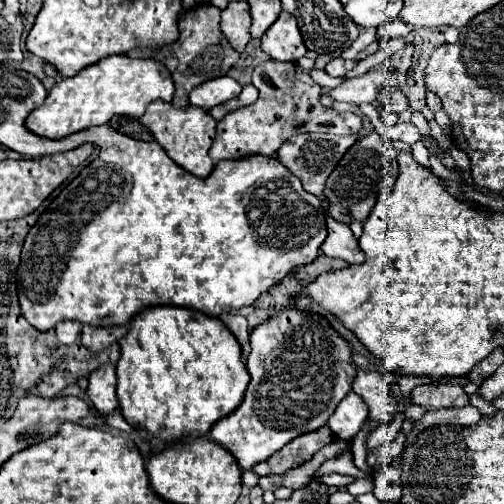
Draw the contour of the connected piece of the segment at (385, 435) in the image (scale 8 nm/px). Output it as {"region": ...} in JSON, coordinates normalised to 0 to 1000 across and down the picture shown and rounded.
{"region":[[[788,819],[776,839],[770,843],[762,843],[762,847],[750,847],[746,855],[738,855],[734,863],[730,863],[730,871],[726,871],[726,883],[766,883],[766,879],[774,879],[780,875],[798,845],[804,823],[802,819]]]}

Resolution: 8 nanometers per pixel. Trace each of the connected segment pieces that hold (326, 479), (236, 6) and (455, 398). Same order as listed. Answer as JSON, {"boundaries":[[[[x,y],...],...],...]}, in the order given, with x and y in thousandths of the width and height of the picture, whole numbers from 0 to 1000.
{"boundaries":[[[[653,940],[653,942],[639,942],[631,944],[633,956],[655,966],[655,964],[688,964],[690,960],[698,958],[704,948],[692,942],[677,942],[677,940]]],[[[456,2],[456,10],[440,22],[437,62],[444,62],[444,73],[452,73],[460,97],[472,105],[484,101],[488,85],[496,81],[496,26],[492,6]]],[[[869,760],[833,764],[817,776],[813,800],[841,808],[845,815],[865,815],[881,808],[921,808],[929,804],[929,784],[909,760]]]]}

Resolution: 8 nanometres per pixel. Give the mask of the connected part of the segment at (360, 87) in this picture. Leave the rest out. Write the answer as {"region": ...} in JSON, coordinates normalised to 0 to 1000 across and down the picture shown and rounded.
{"region":[[[746,137],[746,141],[730,141],[714,153],[687,157],[675,173],[655,177],[651,188],[667,200],[687,200],[687,204],[702,204],[702,208],[742,204],[742,200],[750,200],[750,188],[762,177],[762,169],[766,169],[766,145],[758,137]]]}

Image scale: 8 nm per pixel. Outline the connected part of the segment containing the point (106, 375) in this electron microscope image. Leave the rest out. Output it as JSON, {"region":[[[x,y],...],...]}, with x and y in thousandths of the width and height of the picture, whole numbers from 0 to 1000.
{"region":[[[210,720],[198,724],[190,736],[179,740],[179,764],[175,764],[175,788],[190,815],[198,819],[222,819],[234,812],[234,788],[230,788],[230,724]]]}

